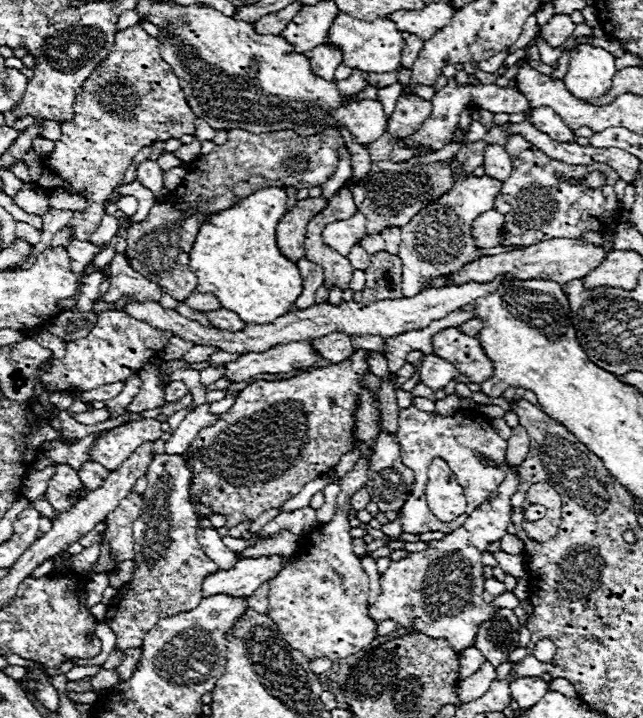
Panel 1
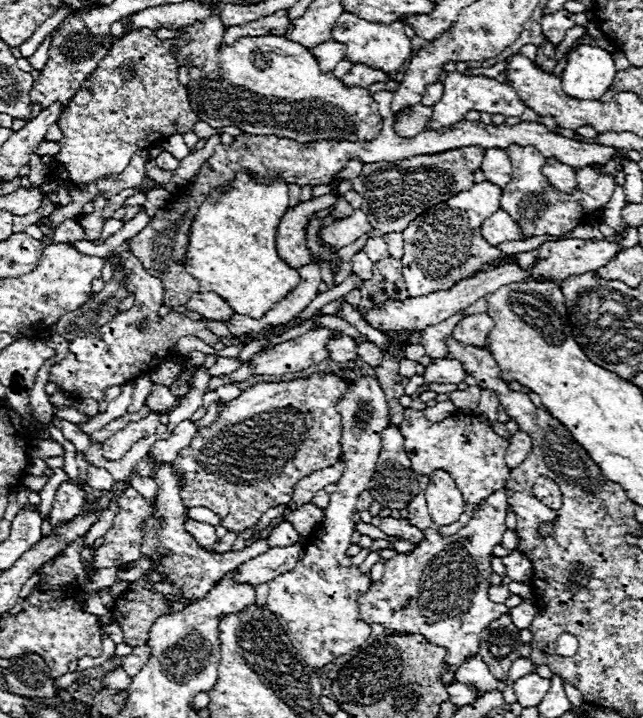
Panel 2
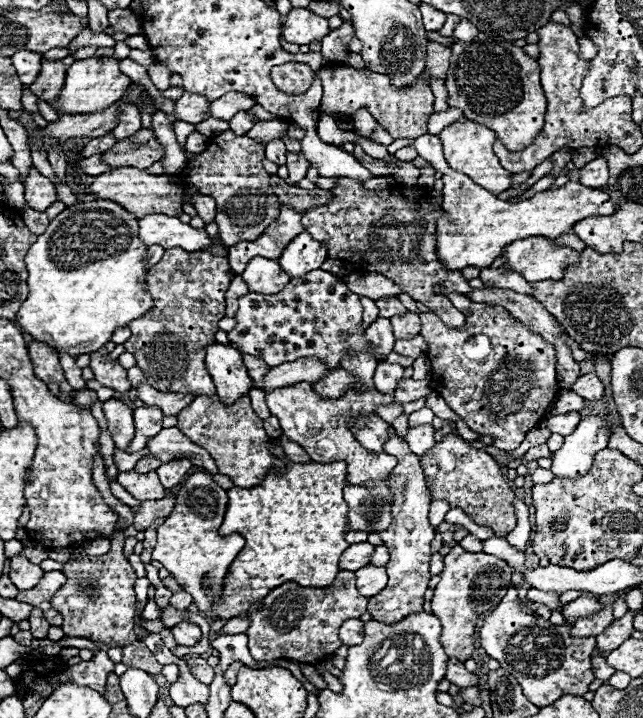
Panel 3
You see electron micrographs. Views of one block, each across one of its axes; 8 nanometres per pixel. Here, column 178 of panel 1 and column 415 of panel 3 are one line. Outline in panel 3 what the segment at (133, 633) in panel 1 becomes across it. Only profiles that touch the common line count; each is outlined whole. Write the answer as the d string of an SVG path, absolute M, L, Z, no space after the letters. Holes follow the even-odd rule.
M396 430L390 432L390 438L384 442L384 452L398 458L398 466L390 472L390 490L394 492L392 498L392 522L390 526L380 532L384 546L390 552L390 562L386 564L388 572L388 584L386 588L370 598L368 612L378 622L398 622L414 612L422 610L424 604L424 592L428 588L428 582L432 578L430 574L430 542L436 534L432 526L428 524L428 510L430 510L430 498L426 488L426 476L420 466L420 458L408 448L406 440L398 436Z

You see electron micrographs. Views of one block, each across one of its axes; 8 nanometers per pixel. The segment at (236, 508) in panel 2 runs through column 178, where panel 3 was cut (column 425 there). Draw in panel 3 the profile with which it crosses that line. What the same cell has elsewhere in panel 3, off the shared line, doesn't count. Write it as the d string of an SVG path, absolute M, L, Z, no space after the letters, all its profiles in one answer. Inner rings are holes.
M448 434L420 458L420 464L426 472L430 500L448 500L450 508L464 510L474 524L490 526L496 536L506 536L516 526L514 490L508 486L502 466L484 450L472 448L458 434Z

